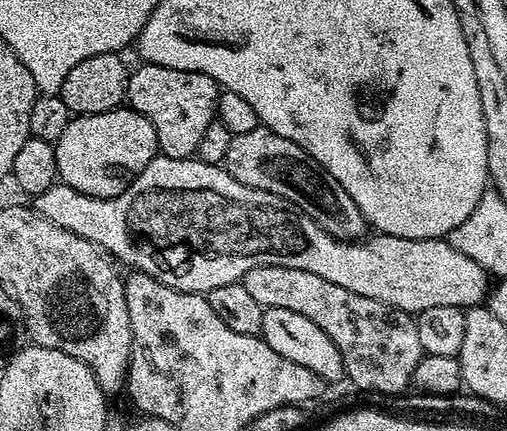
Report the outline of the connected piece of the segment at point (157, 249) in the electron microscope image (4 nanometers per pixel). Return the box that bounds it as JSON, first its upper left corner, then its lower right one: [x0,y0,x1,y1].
[34,155,490,315]

